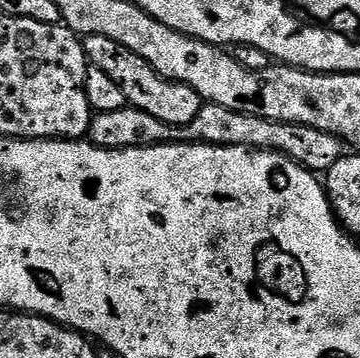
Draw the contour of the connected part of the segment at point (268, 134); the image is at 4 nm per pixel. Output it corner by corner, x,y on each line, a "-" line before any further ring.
202,102
199,113
195,113
195,119
182,127
167,125
167,121
159,121
159,117
151,117
151,113
128,105
111,109
110,112
99,111
94,114
87,139
93,146
103,147
108,151
123,147
148,147
151,143
179,142
281,151
314,173
326,173
343,154
343,140
330,132
298,123
280,123
277,120
253,117
247,113
236,112
235,109
225,109
223,105
206,102

